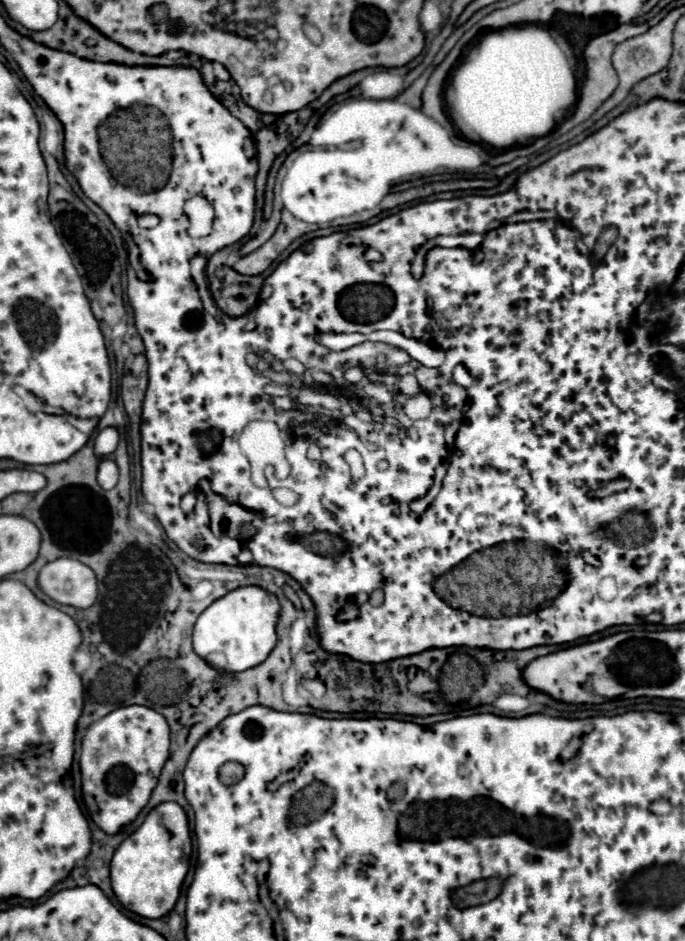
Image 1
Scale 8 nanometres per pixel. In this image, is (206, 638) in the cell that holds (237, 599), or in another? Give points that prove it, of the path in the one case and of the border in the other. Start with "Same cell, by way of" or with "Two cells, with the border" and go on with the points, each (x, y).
Same cell, by way of (228, 623)

